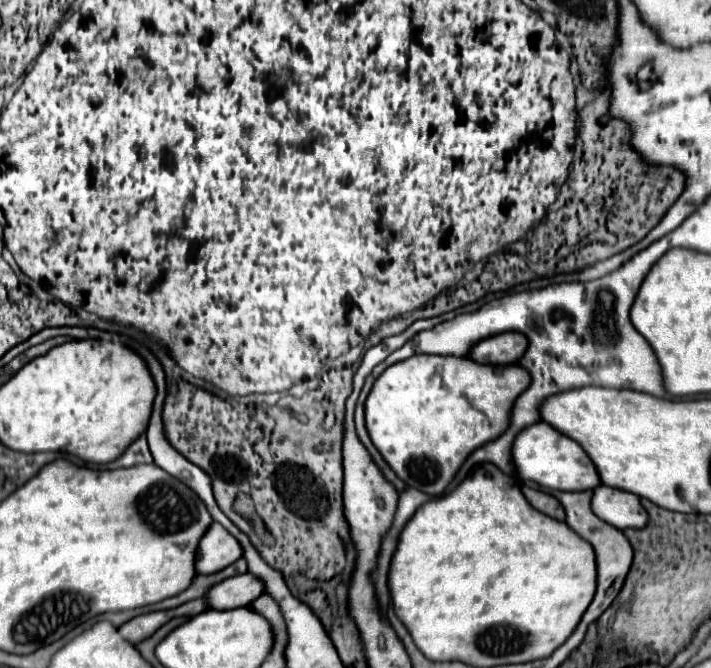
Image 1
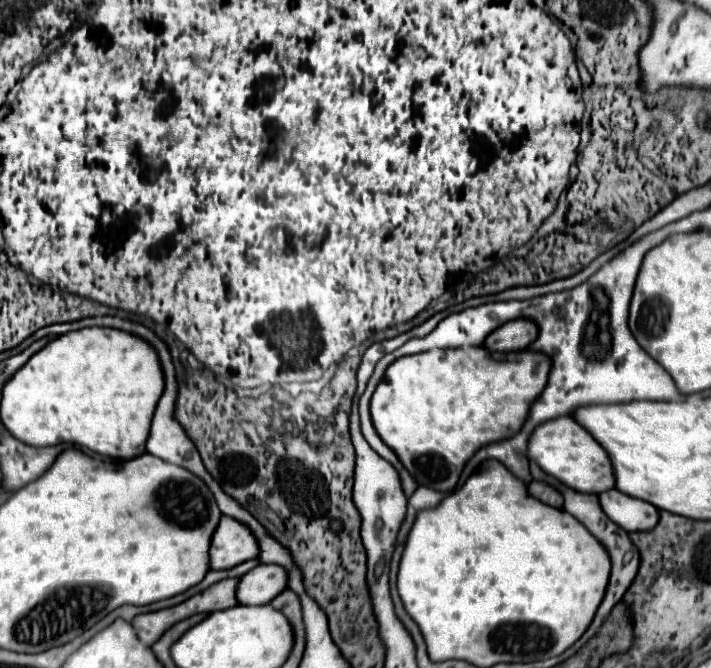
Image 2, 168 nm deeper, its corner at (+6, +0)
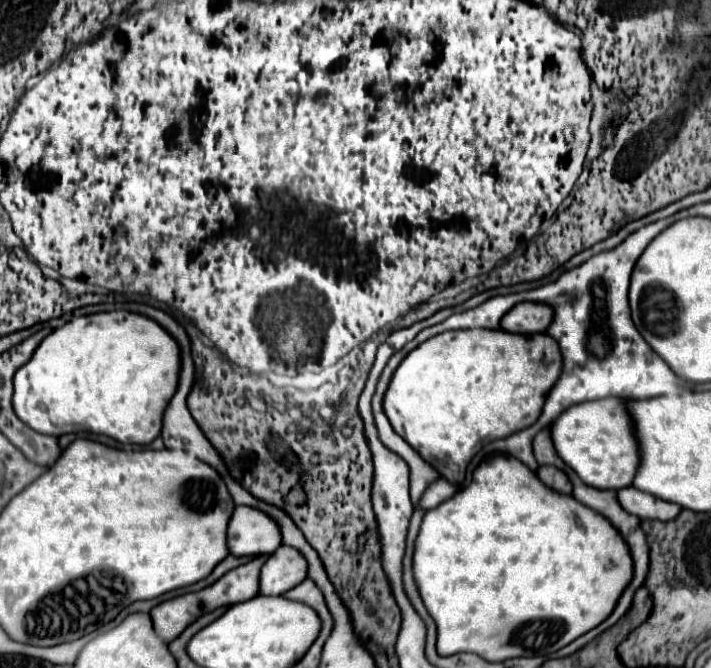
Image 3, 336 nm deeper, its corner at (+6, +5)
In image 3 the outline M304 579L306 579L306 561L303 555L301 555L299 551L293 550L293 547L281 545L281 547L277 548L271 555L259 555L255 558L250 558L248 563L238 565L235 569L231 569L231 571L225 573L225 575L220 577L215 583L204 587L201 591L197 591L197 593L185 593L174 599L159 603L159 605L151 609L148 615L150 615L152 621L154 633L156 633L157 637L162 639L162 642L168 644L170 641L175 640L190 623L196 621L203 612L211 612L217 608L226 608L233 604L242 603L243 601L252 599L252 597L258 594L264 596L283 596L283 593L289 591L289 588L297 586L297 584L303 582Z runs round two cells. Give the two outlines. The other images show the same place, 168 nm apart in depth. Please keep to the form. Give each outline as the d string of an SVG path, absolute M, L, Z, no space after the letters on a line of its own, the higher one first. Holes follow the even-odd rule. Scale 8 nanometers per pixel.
M281 545L261 567L258 594L283 596L306 579L306 561L293 547Z
M266 555L250 558L248 563L231 569L231 571L225 573L215 583L204 587L201 591L197 591L197 593L185 593L174 599L159 603L148 613L152 621L154 633L162 639L162 642L168 644L170 641L175 640L190 623L196 621L203 612L211 612L217 608L226 608L230 605L252 599L252 597L258 595L260 570L267 559L268 556Z

